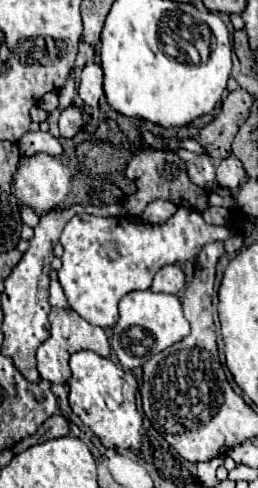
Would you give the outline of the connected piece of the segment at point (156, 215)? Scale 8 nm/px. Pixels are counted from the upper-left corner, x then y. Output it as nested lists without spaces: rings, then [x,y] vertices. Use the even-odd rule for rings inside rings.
[[[153,201],[147,205],[147,209],[143,211],[143,221],[149,225],[161,225],[165,223],[173,213],[177,211],[177,207],[171,201]]]

